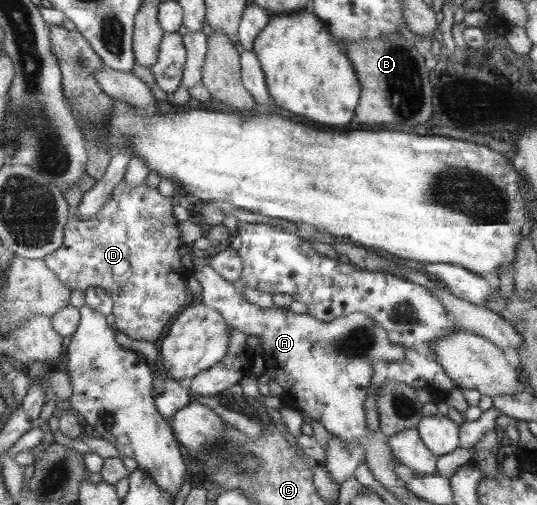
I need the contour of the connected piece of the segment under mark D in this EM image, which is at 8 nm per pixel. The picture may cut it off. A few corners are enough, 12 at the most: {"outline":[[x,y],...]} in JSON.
{"outline":[[124,181],[46,257],[157,342],[195,302],[171,198]]}

